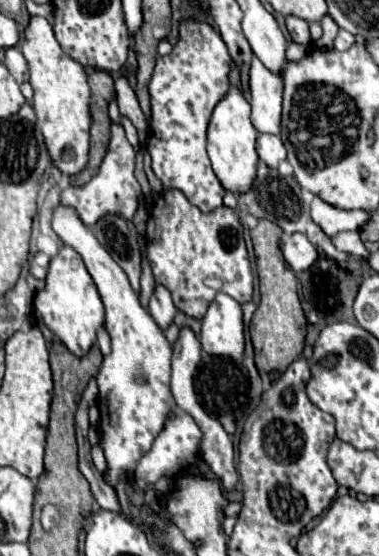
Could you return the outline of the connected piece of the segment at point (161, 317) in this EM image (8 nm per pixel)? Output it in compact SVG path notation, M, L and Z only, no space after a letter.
M157 285L151 301L149 301L149 313L153 315L155 323L161 327L161 329L167 329L171 323L173 323L173 317L177 313L175 305L173 305L173 299L171 299L171 293L163 287L163 285Z

